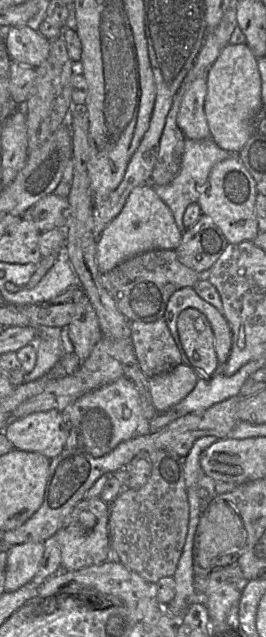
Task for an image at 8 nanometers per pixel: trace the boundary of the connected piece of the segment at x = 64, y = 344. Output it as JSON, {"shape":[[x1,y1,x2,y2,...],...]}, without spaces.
{"shape":[[39,328,35,345,37,362,32,372,26,375,25,382,41,378,57,365,65,353,74,352,72,343,66,338,64,328]]}

